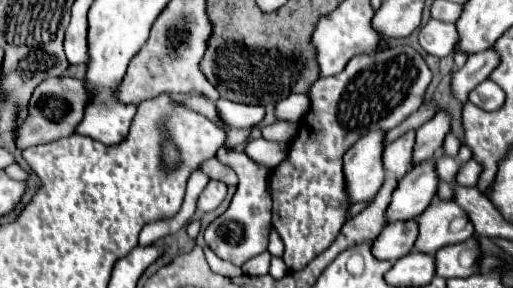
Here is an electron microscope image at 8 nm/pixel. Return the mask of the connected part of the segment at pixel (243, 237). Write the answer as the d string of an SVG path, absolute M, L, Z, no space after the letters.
M224 147L218 151L220 159L228 163L238 175L238 189L234 193L234 199L230 207L214 219L206 229L204 229L204 241L206 245L220 257L226 259L234 265L244 265L248 259L254 255L266 251L268 247L268 235L270 235L270 217L272 217L272 197L268 191L268 179L270 179L270 167L264 167L250 159L244 151L234 149L226 151Z

